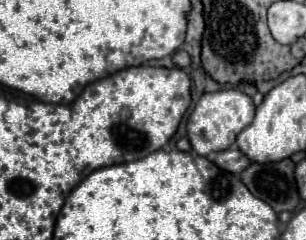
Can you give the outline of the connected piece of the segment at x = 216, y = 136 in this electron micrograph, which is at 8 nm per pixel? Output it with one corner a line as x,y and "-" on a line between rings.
224,89
216,93
204,93
196,103
192,115
188,117
188,139
192,149
200,155
208,155
212,151
224,151
234,145
236,135
252,123
254,105
252,99
236,89

